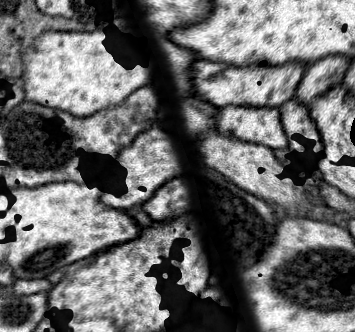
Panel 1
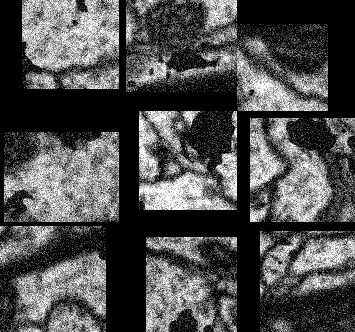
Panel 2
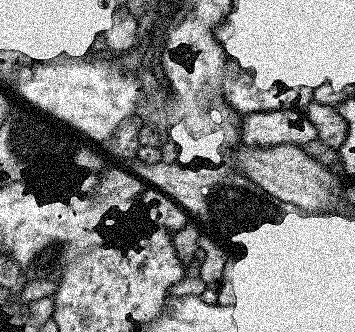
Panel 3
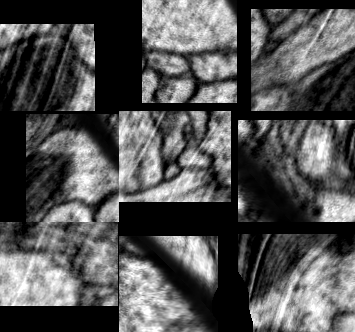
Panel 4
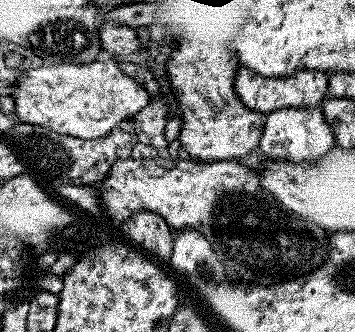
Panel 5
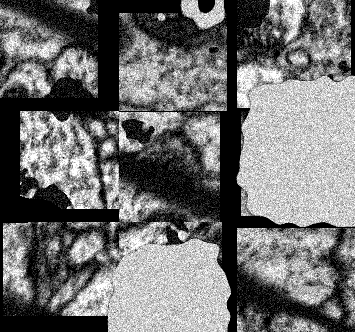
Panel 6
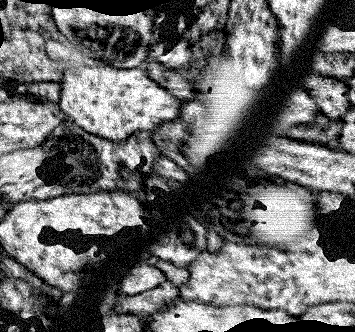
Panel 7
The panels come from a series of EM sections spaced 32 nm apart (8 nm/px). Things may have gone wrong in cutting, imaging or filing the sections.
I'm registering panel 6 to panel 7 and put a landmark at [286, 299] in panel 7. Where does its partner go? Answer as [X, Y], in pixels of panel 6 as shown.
[173, 101]

